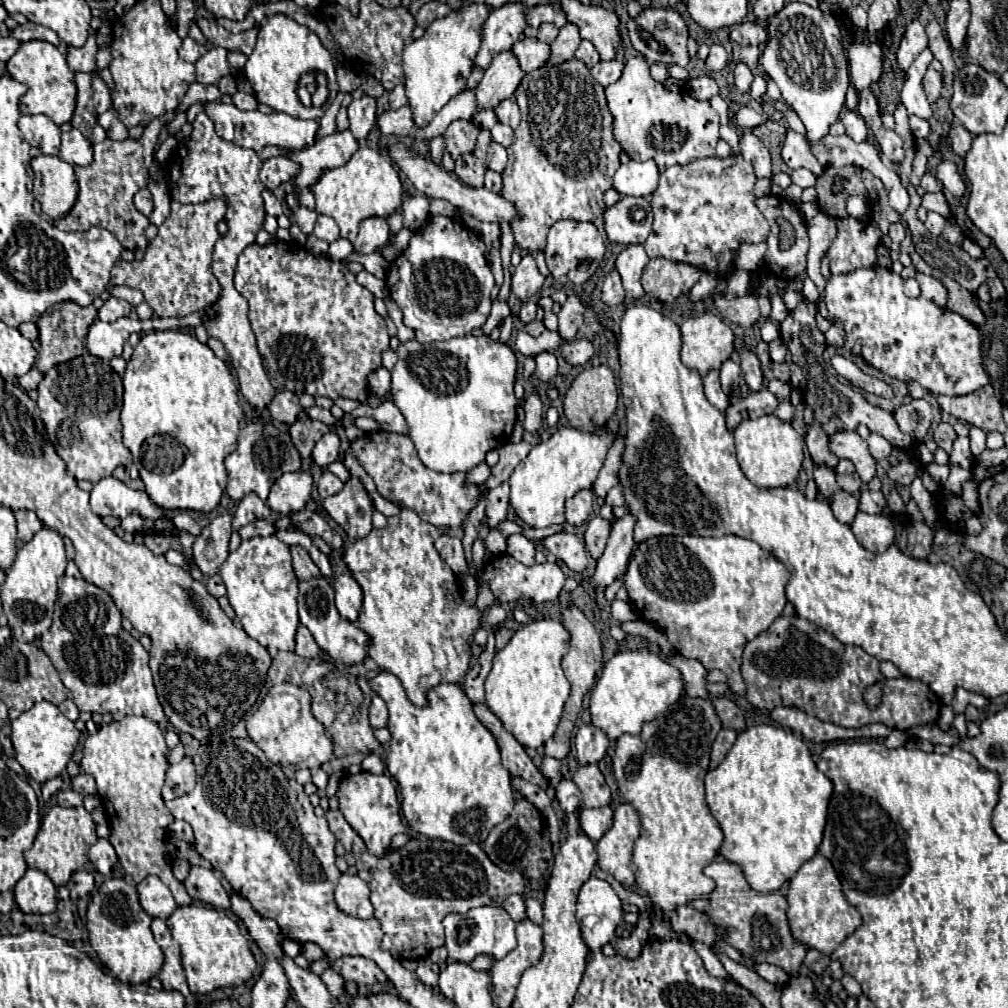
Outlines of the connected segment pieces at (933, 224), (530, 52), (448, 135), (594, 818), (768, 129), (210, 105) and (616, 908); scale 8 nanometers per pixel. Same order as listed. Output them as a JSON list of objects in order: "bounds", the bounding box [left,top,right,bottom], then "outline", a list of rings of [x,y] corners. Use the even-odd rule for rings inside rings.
[{"bounds":[925,212,945,236],"outline":[[[927,212],[927,220],[925,220],[925,226],[927,226],[927,230],[929,230],[931,234],[939,236],[939,234],[941,234],[941,230],[943,230],[943,226],[945,226],[945,218],[943,218],[941,214],[935,214],[935,212]]]},{"bounds":[511,38,551,72],"outline":[[[525,38],[521,42],[515,42],[511,50],[519,58],[523,72],[531,72],[545,66],[547,58],[551,56],[551,44],[539,42],[537,38]]]},{"bounds":[445,120,479,160],"outline":[[[455,120],[445,132],[445,152],[451,154],[453,160],[461,154],[473,152],[479,134],[479,126],[467,120]]]},{"bounds":[579,806,613,842],"outline":[[[603,806],[603,808],[581,808],[579,824],[581,824],[581,830],[591,840],[597,842],[611,828],[611,824],[613,824],[613,810],[609,806]]]},{"bounds":[753,120,793,174],"outline":[[[767,120],[761,126],[753,128],[753,134],[759,136],[765,142],[765,146],[769,148],[769,152],[773,156],[773,174],[779,174],[779,172],[791,174],[793,170],[781,158],[781,150],[783,150],[783,144],[785,144],[785,126],[779,124],[779,122]]]},{"bounds":[205,102,319,150],"outline":[[[207,102],[205,112],[213,120],[217,134],[229,142],[235,142],[235,146],[261,150],[267,144],[267,146],[281,146],[289,150],[301,150],[317,142],[317,130],[319,130],[317,120],[297,120],[283,112],[271,112],[271,114],[263,114],[259,110],[243,112],[237,110],[233,104],[223,104],[223,102]]]},{"bounds":[577,876,621,952],"outline":[[[591,876],[579,890],[577,898],[577,918],[583,920],[587,916],[595,918],[591,928],[581,926],[583,938],[591,952],[599,950],[603,944],[615,938],[615,930],[621,924],[621,900],[609,882]]]}]

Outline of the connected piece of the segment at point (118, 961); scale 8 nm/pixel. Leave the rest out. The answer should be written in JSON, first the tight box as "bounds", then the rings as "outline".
{"bounds":[87,878,163,984],"outline":[[[109,878],[93,894],[87,908],[89,942],[101,962],[125,984],[143,984],[163,966],[163,952],[151,934],[151,916],[139,904],[135,884],[125,878]]]}

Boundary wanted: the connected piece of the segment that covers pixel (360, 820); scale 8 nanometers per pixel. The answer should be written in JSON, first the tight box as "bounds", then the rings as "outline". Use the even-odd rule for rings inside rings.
{"bounds":[337,772,407,856],"outline":[[[359,772],[359,774],[347,774],[341,778],[337,788],[339,798],[339,810],[345,816],[345,820],[351,824],[351,828],[363,838],[367,850],[375,856],[383,856],[389,850],[391,838],[395,834],[405,834],[407,826],[403,824],[399,802],[395,796],[395,786],[389,776],[371,774],[371,772]]]}

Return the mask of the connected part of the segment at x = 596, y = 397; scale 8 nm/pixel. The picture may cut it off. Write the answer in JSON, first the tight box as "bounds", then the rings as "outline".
{"bounds":[563,366,617,430],"outline":[[[591,366],[585,368],[569,386],[565,398],[563,398],[563,410],[571,426],[581,430],[593,430],[599,424],[605,424],[617,408],[617,384],[615,376],[607,366]]]}

